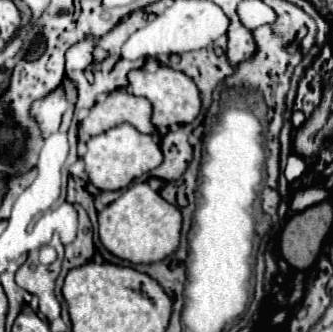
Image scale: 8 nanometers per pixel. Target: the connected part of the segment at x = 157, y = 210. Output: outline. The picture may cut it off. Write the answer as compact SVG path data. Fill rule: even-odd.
M133 182L99 213L99 239L103 247L119 259L131 263L155 263L173 255L181 235L181 213L167 203L148 182Z

